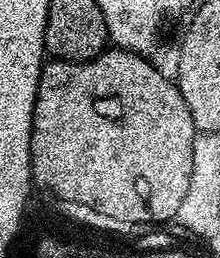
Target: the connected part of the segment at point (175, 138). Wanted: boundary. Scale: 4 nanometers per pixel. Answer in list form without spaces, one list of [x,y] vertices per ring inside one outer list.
[[[109,47],[92,60],[83,60],[75,64],[69,60],[49,59],[40,69],[40,81],[34,102],[32,115],[33,155],[35,157],[36,176],[46,185],[56,189],[60,195],[74,201],[81,201],[84,205],[91,205],[100,213],[107,213],[112,217],[121,217],[133,226],[139,224],[160,224],[163,220],[172,220],[179,209],[182,198],[186,195],[186,188],[190,185],[191,166],[194,153],[194,118],[182,98],[179,87],[171,79],[168,80],[151,64],[151,59],[145,58],[138,52],[127,52],[125,48]]]

